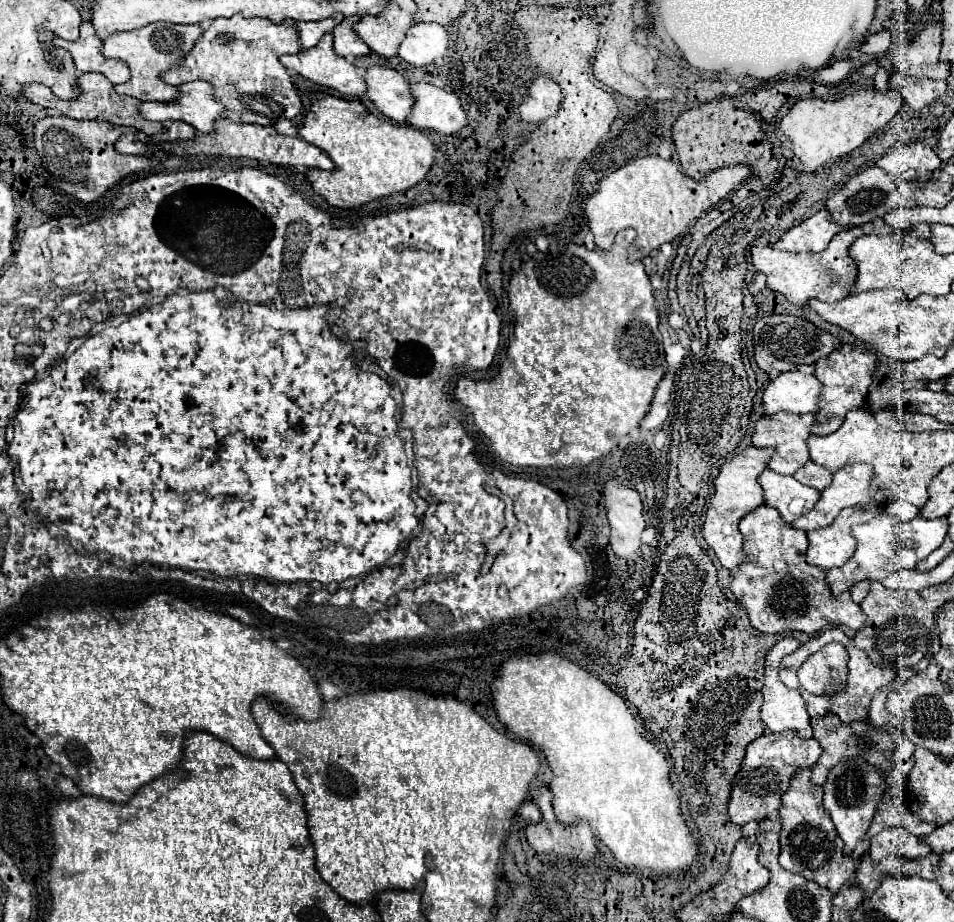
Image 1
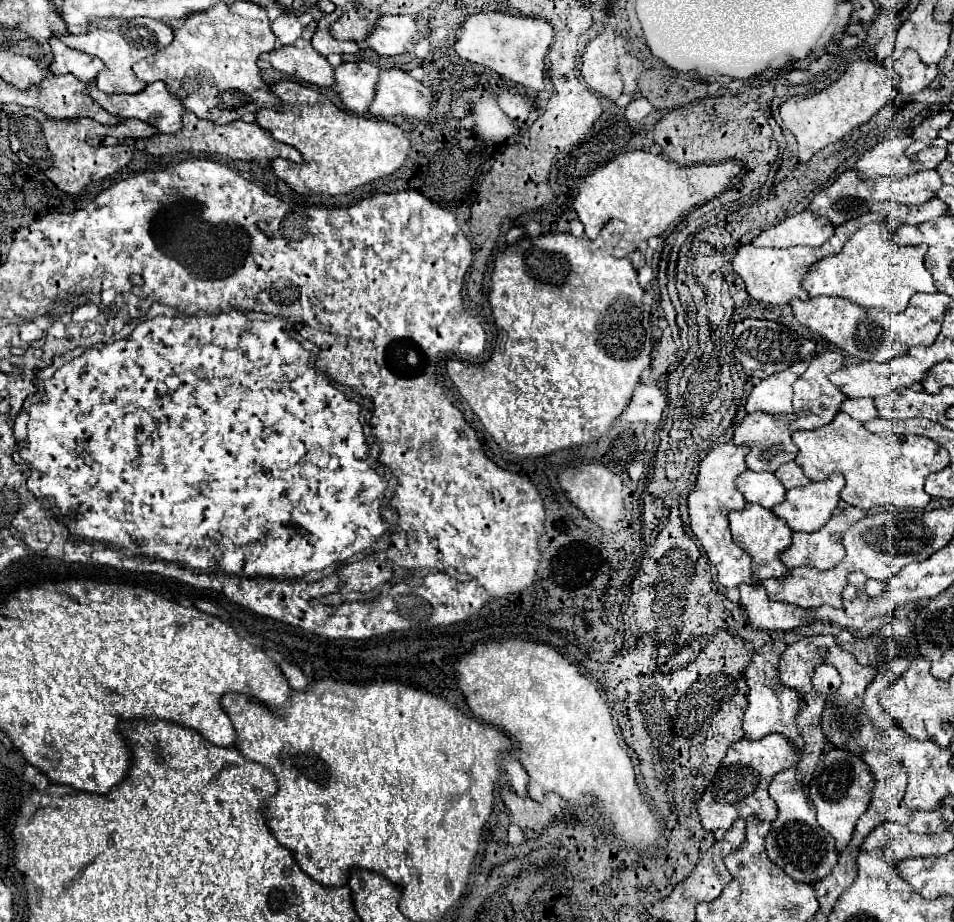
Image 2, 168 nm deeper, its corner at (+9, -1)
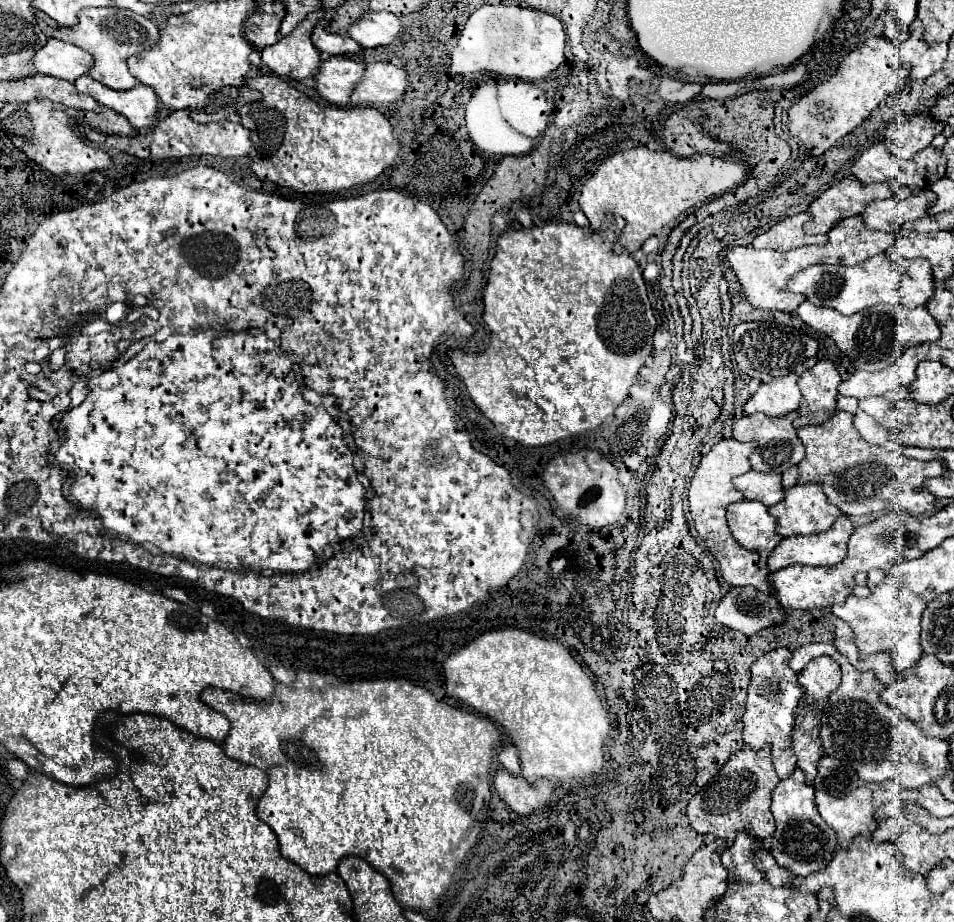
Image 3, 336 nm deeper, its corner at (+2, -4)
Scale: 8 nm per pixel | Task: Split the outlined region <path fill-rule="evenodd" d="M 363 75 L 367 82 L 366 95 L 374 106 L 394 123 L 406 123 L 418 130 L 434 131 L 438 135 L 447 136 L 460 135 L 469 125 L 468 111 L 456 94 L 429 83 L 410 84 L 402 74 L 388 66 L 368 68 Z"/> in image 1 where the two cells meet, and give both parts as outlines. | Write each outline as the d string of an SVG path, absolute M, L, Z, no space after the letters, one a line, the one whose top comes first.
M375 66L368 68L363 73L365 82L367 82L366 95L372 101L374 106L394 123L404 124L415 107L416 97L412 94L412 88L407 79L395 69L390 67Z
M411 83L410 86L416 103L406 121L407 125L447 136L460 135L468 127L468 111L456 94L429 83Z

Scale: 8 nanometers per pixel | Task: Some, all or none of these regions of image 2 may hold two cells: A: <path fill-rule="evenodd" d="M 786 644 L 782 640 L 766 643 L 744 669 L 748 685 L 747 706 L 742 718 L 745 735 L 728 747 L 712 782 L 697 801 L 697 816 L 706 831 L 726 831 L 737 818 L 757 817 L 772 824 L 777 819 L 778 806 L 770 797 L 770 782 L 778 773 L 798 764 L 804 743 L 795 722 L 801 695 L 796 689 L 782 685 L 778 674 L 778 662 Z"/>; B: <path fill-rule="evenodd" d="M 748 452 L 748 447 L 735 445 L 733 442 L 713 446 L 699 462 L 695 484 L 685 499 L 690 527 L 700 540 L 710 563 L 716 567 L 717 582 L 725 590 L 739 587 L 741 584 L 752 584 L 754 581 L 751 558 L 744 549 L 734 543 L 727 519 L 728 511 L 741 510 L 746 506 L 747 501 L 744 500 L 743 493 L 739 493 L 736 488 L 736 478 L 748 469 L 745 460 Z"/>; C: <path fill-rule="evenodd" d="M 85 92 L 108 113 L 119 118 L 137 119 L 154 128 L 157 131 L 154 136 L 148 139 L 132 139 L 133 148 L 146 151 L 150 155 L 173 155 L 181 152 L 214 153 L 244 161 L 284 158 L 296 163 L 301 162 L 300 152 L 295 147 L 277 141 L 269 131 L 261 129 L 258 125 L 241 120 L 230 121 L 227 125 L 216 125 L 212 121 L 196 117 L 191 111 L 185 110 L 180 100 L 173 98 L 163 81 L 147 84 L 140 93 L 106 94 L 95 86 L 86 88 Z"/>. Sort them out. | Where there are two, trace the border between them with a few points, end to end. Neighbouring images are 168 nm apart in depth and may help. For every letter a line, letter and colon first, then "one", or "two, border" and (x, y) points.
A: two, border (744, 738), (754, 740), (766, 734), (776, 732), (780, 733), (799, 751)
B: one
C: two, border (185, 111), (180, 116), (180, 125), (177, 130), (172, 133), (157, 134)

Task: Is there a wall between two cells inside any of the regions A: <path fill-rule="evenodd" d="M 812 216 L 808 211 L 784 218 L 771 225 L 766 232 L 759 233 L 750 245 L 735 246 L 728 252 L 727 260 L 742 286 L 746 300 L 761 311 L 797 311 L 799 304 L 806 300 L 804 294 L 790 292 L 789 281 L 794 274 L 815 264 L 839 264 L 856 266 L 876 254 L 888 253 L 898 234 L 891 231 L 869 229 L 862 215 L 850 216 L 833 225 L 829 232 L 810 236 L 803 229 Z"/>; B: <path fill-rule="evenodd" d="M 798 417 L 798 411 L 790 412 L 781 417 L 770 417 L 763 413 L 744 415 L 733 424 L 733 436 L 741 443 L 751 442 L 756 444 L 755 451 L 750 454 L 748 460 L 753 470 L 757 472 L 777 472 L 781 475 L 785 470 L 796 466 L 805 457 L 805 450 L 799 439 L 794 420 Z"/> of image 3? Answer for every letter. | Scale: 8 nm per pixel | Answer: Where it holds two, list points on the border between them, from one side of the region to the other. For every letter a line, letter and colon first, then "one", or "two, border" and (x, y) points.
A: two, border (826, 234), (826, 243), (802, 245), (787, 250), (755, 248), (750, 244)
B: one

